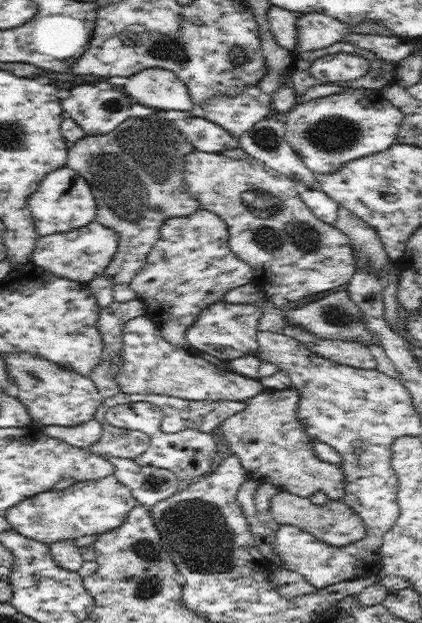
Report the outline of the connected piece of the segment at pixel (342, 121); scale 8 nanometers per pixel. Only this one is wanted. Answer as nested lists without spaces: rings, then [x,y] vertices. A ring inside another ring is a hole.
[[[348,85],[344,93],[297,103],[284,115],[287,142],[319,177],[340,169],[348,161],[383,152],[397,143],[404,114],[381,92]]]

